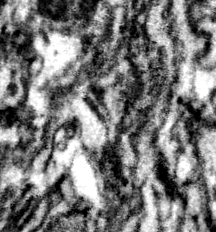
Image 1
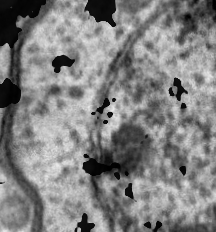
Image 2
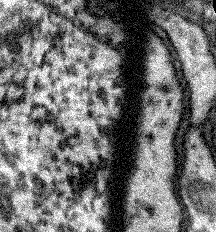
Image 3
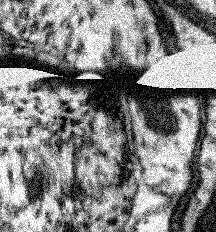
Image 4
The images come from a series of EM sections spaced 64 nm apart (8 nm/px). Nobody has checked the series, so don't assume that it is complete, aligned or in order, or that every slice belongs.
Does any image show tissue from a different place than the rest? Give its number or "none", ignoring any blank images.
1

